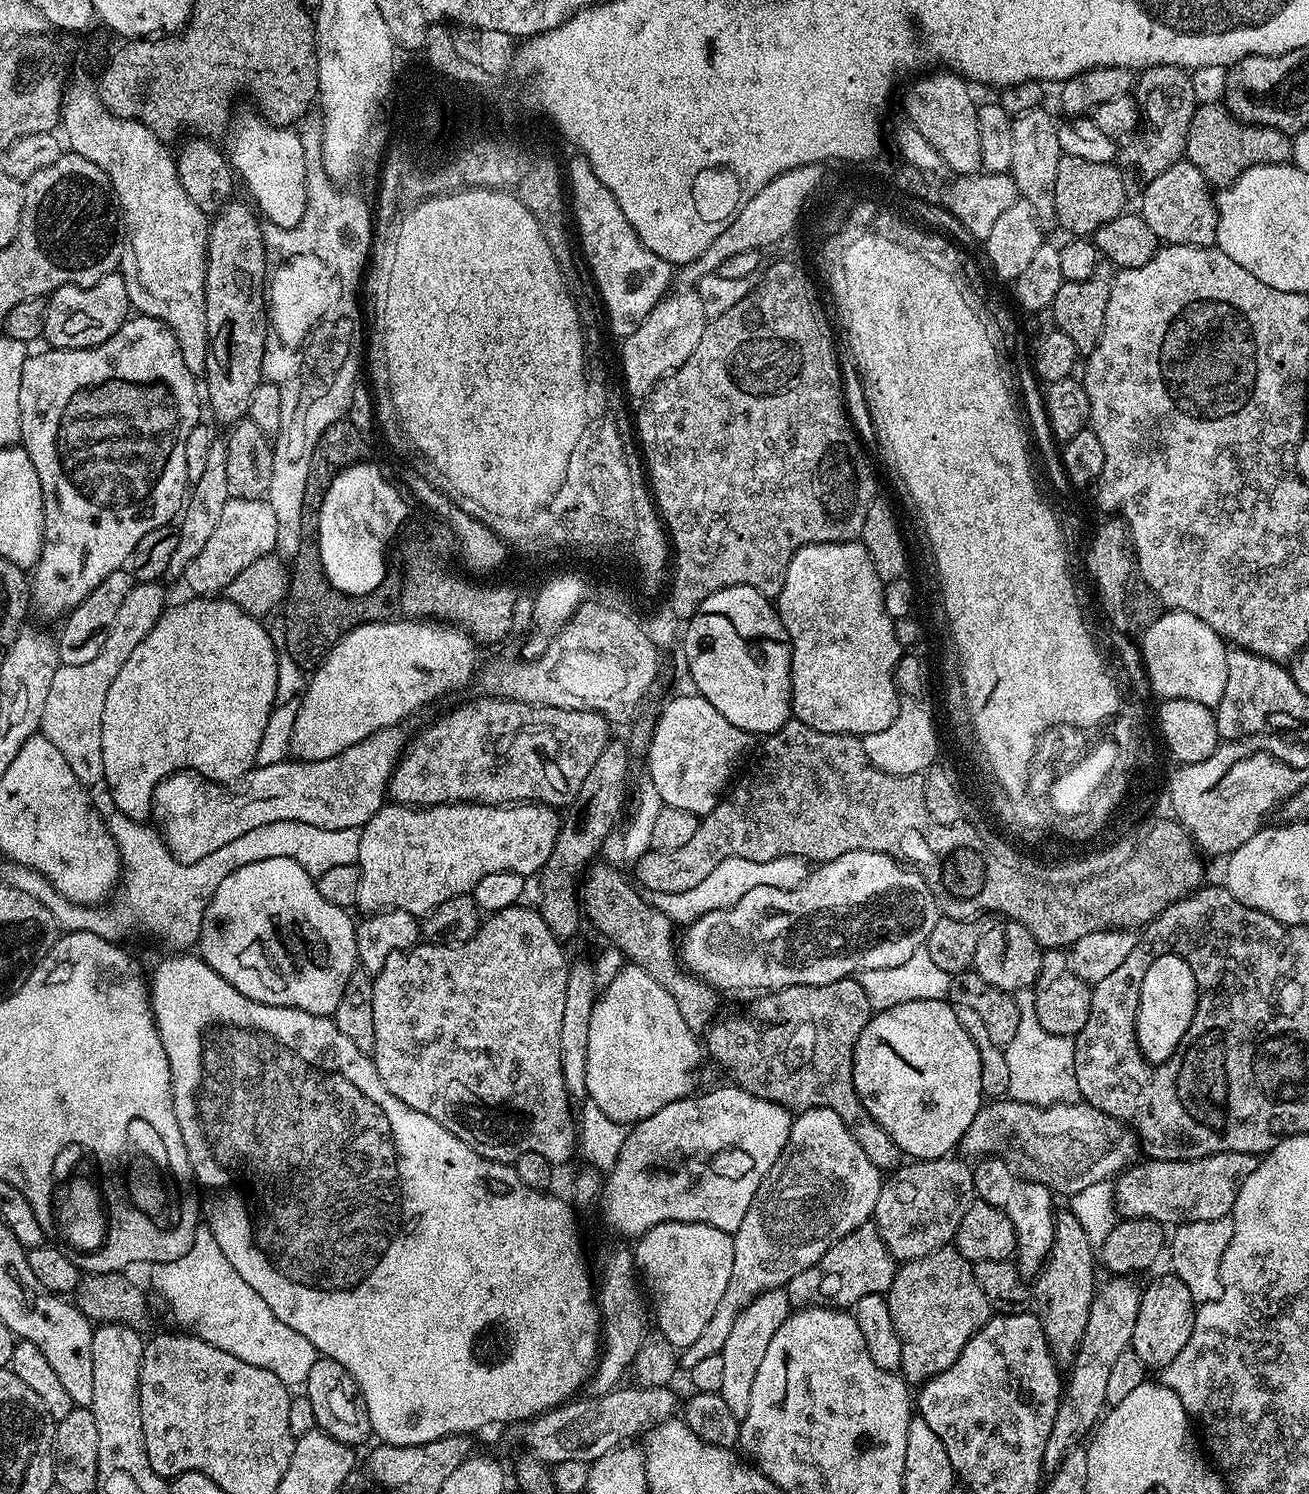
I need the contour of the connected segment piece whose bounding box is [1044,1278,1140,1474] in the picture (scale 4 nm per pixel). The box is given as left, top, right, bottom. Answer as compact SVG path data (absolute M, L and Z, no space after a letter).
M1112 1278L1109 1284L1101 1285L1097 1296L1092 1299L1090 1319L1086 1321L1082 1342L1070 1365L1072 1373L1069 1376L1067 1373L1066 1387L1060 1398L1054 1426L1050 1426L1050 1438L1046 1438L1045 1473L1056 1472L1066 1454L1081 1447L1091 1437L1106 1411L1108 1404L1106 1385L1110 1373L1118 1354L1129 1351L1134 1334L1134 1322L1138 1322L1140 1305L1138 1288L1135 1288L1129 1280L1131 1279Z

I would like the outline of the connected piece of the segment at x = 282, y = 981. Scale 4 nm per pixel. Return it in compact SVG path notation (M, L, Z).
M289 856L262 858L262 862L250 862L250 866L238 866L238 870L234 870L234 874L226 874L222 886L218 886L218 890L214 890L214 898L209 902L208 909L204 911L198 952L219 976L226 978L226 982L230 982L230 986L234 986L234 990L246 994L246 998L261 1000L263 1004L279 1008L306 1010L306 1014L315 1016L332 1016L336 1011L339 999L342 998L342 990L346 988L350 974L357 971L358 968L356 924L348 915L349 913L345 909L334 906L334 902L326 902L326 898L322 898L322 894L318 894L316 877L311 876L294 858Z

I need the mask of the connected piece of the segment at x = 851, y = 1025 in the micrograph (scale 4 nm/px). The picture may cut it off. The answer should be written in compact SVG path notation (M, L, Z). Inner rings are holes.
M859 979L820 986L799 984L761 996L764 997L745 1012L721 1015L707 1029L707 1055L709 1052L728 1071L732 1079L729 1081L735 1087L780 1104L793 1114L811 1108L834 1110L876 1168L899 1168L902 1163L899 1146L878 1126L866 1106L862 1106L858 1090L854 1090L854 1046L858 1034L862 1034L866 1022L874 1015Z

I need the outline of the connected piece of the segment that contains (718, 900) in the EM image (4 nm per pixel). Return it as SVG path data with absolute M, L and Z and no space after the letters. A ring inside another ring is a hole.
M783 856L770 862L750 862L746 858L726 858L706 874L699 882L685 892L662 892L658 896L658 907L673 921L680 922L687 912L693 917L701 916L714 910L733 908L740 901L746 890L754 890L754 886L774 886L775 888L797 888L808 876L809 861L801 856Z

